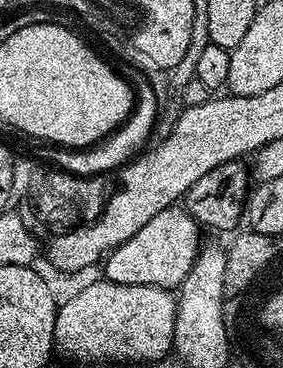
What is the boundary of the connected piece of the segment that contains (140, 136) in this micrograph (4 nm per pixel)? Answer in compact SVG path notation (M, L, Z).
M128 70L125 78L130 83L133 92L133 106L127 120L116 131L112 131L111 134L106 135L99 142L92 143L90 147L68 149L62 145L52 146L50 150L53 162L51 163L58 170L70 172L75 176L106 176L111 173L109 171L115 173L126 167L132 159L136 158L148 146L147 138L149 140L152 138L155 124L160 118L160 96L156 95L152 85L149 85L147 78L139 71Z

